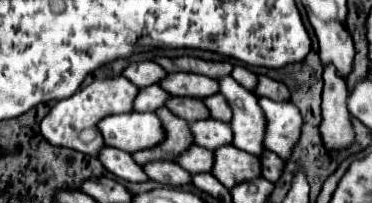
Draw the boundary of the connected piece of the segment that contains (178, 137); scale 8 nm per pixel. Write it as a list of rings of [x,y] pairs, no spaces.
[[[166,107],[158,109],[156,115],[160,117],[164,129],[166,129],[166,139],[148,151],[138,151],[132,153],[134,161],[138,165],[146,165],[150,161],[176,161],[190,145],[194,145],[194,137],[190,131],[190,125],[184,119],[178,119],[174,113],[170,113]]]

